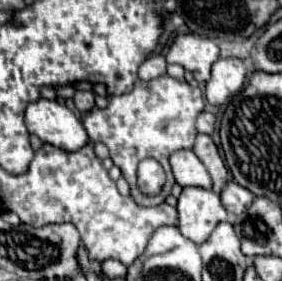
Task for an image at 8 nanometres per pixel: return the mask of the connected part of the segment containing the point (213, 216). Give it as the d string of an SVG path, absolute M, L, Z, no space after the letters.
M183 188L177 202L177 228L195 244L203 244L213 228L227 220L219 194L205 188Z

